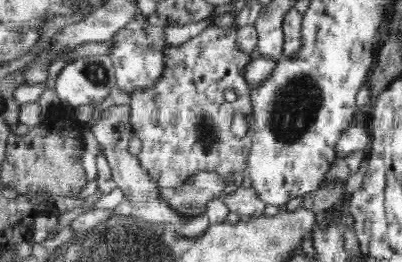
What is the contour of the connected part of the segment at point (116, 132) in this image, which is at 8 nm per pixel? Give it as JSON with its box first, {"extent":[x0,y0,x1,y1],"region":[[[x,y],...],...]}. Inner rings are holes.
{"extent":[85,105,212,238],"region":[[[114,105],[109,108],[109,110],[104,111],[103,114],[101,114],[101,118],[95,120],[91,114],[88,120],[85,118],[85,121],[89,121],[91,134],[95,134],[95,138],[98,140],[99,144],[101,144],[101,148],[103,148],[103,152],[109,161],[109,166],[111,167],[116,186],[121,188],[124,194],[127,194],[122,202],[114,208],[115,214],[113,214],[112,218],[123,217],[141,219],[144,223],[149,223],[151,226],[166,226],[177,235],[185,238],[201,238],[201,236],[207,232],[207,228],[212,225],[208,215],[206,213],[197,213],[193,216],[188,216],[187,214],[182,214],[179,209],[173,207],[173,205],[161,195],[160,186],[155,182],[155,179],[145,171],[145,167],[141,165],[141,159],[139,159],[138,155],[129,151],[129,142],[131,133],[133,132],[132,124],[130,123],[129,105]]]}

